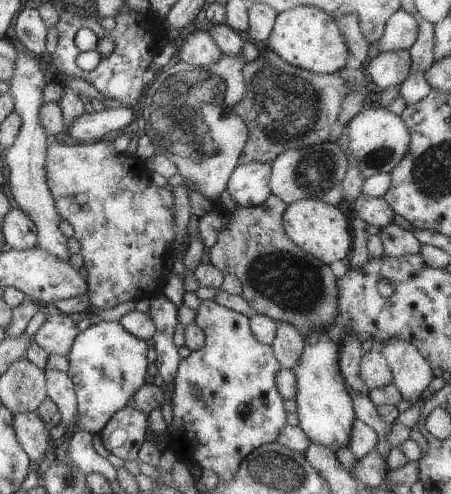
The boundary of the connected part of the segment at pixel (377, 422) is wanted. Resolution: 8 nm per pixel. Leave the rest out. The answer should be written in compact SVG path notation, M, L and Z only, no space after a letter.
M346 380L344 382L346 382L346 388L350 392L350 396L352 396L355 416L376 430L379 444L376 444L375 450L386 460L388 454L390 454L390 450L393 448L390 446L390 442L388 442L388 432L390 432L392 425L382 420L382 416L376 410L377 407L374 406L372 400L369 398L369 394L366 394L366 396L364 394L358 394L356 390L350 388L350 384Z

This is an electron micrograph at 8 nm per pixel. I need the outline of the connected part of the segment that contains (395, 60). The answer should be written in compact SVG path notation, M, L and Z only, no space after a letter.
M409 50L374 52L365 65L373 89L384 92L404 83L410 75L412 58Z

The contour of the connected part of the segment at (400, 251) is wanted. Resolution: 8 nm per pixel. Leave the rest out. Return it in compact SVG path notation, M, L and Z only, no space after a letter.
M393 223L382 229L379 236L384 245L382 258L416 255L420 253L420 248L422 248L422 244L412 232Z

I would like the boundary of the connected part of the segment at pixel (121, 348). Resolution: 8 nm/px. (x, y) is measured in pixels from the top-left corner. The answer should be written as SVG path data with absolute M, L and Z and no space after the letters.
M101 321L78 334L67 355L67 374L72 380L78 402L80 431L101 434L110 418L127 406L128 400L146 383L148 350L150 346L123 329L120 322Z

